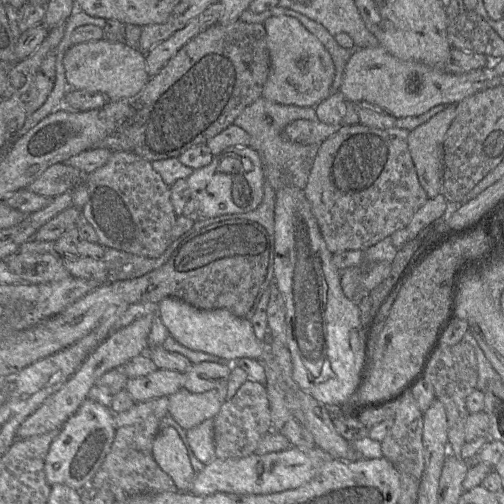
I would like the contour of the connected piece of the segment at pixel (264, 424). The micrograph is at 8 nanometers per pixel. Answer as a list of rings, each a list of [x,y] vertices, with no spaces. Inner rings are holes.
[[[248,379],[235,396],[223,403],[214,418],[215,456],[219,459],[243,458],[255,454],[260,440],[273,428],[268,394],[264,385]]]

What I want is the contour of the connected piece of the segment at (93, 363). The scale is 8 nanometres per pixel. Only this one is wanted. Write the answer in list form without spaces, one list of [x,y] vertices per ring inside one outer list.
[[[145,315],[128,326],[113,331],[87,356],[69,380],[19,425],[16,431],[16,439],[25,439],[51,430],[61,429],[68,418],[77,411],[81,403],[87,398],[89,390],[99,377],[109,370],[119,367],[131,358],[145,353],[149,348],[148,336],[155,316],[157,315]]]

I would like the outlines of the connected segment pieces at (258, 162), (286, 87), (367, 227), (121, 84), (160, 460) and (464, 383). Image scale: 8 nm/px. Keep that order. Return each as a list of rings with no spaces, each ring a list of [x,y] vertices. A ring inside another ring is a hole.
[[[250,146],[229,147],[214,155],[209,165],[195,169],[186,180],[191,198],[199,202],[202,218],[247,213],[255,210],[262,202],[265,168],[259,153]]]
[[[273,16],[263,23],[267,36],[270,69],[263,86],[267,100],[301,107],[315,107],[328,95],[334,79],[333,60],[323,44],[299,20],[290,16]]]
[[[362,124],[341,126],[317,147],[303,190],[326,246],[333,255],[347,250],[366,250],[397,230],[406,228],[415,212],[428,200],[408,150],[409,133],[397,127],[379,129]]]
[[[104,39],[72,45],[64,55],[63,67],[71,90],[99,92],[104,94],[109,102],[133,100],[150,79],[142,52],[124,42],[110,42]]]
[[[163,425],[153,441],[153,458],[174,481],[178,491],[190,492],[195,471],[186,447],[175,428]]]
[[[464,341],[455,345],[441,346],[433,355],[424,379],[432,384],[435,397],[445,407],[448,424],[447,450],[450,451],[450,455],[461,458],[461,450],[466,443],[465,425],[470,415],[466,399],[477,388],[478,382],[478,365],[473,347]]]

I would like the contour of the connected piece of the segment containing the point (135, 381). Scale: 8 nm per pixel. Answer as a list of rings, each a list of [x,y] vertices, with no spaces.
[[[159,369],[146,376],[129,378],[125,389],[136,403],[160,397],[169,397],[184,388],[186,374]]]

